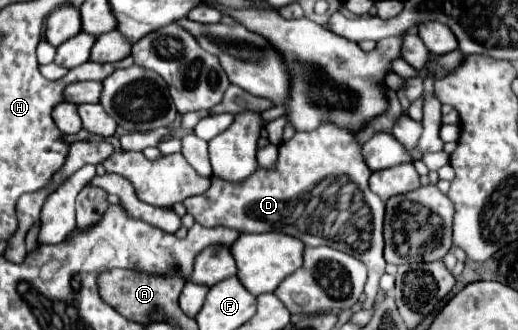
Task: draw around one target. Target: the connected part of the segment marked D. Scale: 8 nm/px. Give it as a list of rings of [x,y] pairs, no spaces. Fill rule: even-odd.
[[[324,120],[316,130],[296,132],[288,142],[282,142],[278,148],[278,160],[272,168],[258,166],[244,182],[228,182],[212,176],[210,188],[200,196],[184,200],[184,206],[202,226],[226,226],[236,230],[232,222],[238,222],[240,234],[282,232],[302,240],[306,246],[332,246],[358,258],[368,268],[368,282],[364,288],[364,308],[368,308],[376,298],[378,280],[386,268],[382,256],[384,202],[368,188],[370,174],[372,170],[364,164],[362,144],[358,144],[356,132]],[[328,176],[348,176],[362,194],[362,198],[350,202],[350,212],[342,210],[342,216],[338,216],[340,210],[334,210],[332,216],[332,210],[326,206],[328,202],[296,202],[310,198],[310,192]]]

